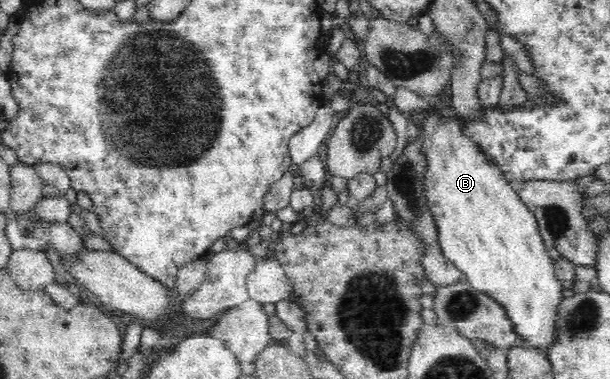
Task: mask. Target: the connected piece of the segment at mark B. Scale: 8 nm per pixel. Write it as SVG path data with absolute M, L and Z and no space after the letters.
M431 113L419 126L423 153L429 165L424 172L423 189L436 224L438 243L444 258L463 274L471 287L489 295L505 308L515 331L526 344L546 352L556 339L556 310L563 298L554 262L546 252L535 215L513 191L503 171L488 160L480 146L464 132L460 120L459 117L446 120Z

